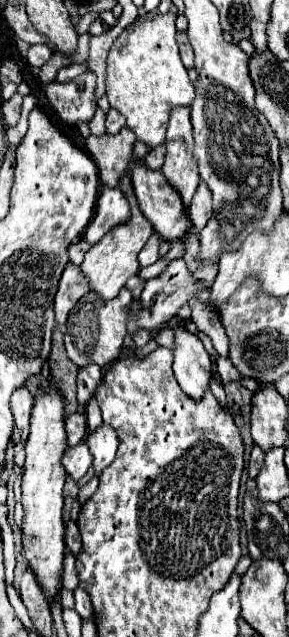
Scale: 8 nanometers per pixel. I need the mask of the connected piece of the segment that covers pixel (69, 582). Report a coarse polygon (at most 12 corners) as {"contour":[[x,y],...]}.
{"contour":[[66,552],[62,588],[74,590],[78,586],[78,572],[74,556]]}

